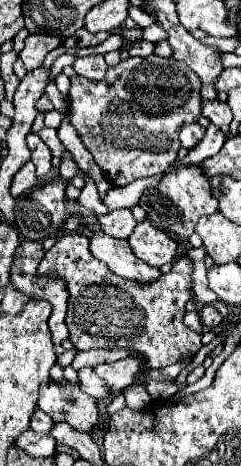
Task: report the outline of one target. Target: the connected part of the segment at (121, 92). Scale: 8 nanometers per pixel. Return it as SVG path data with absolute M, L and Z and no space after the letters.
M155 54L147 58L127 58L117 66L111 66L99 82L83 76L71 78L69 116L83 146L93 154L97 166L109 176L111 184L127 186L137 178L165 172L177 160L181 148L179 128L201 118L201 82L185 62L177 62L175 58L161 58Z

